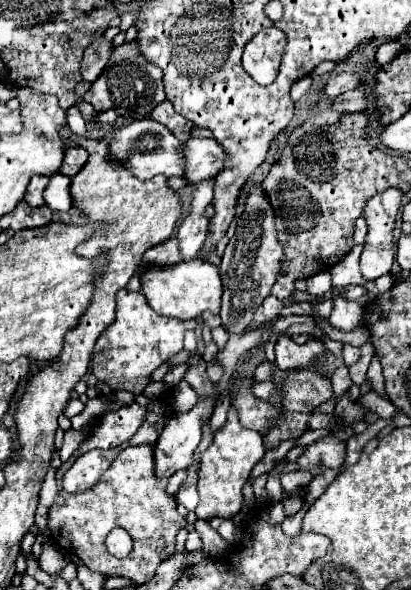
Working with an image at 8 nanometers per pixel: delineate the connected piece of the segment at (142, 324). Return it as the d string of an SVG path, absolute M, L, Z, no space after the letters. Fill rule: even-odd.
M121 289L117 293L117 317L113 325L107 327L95 343L91 371L99 381L107 383L111 389L127 389L139 395L151 383L151 373L161 363L183 351L183 335L185 325L181 319L157 315L147 305L143 293Z

